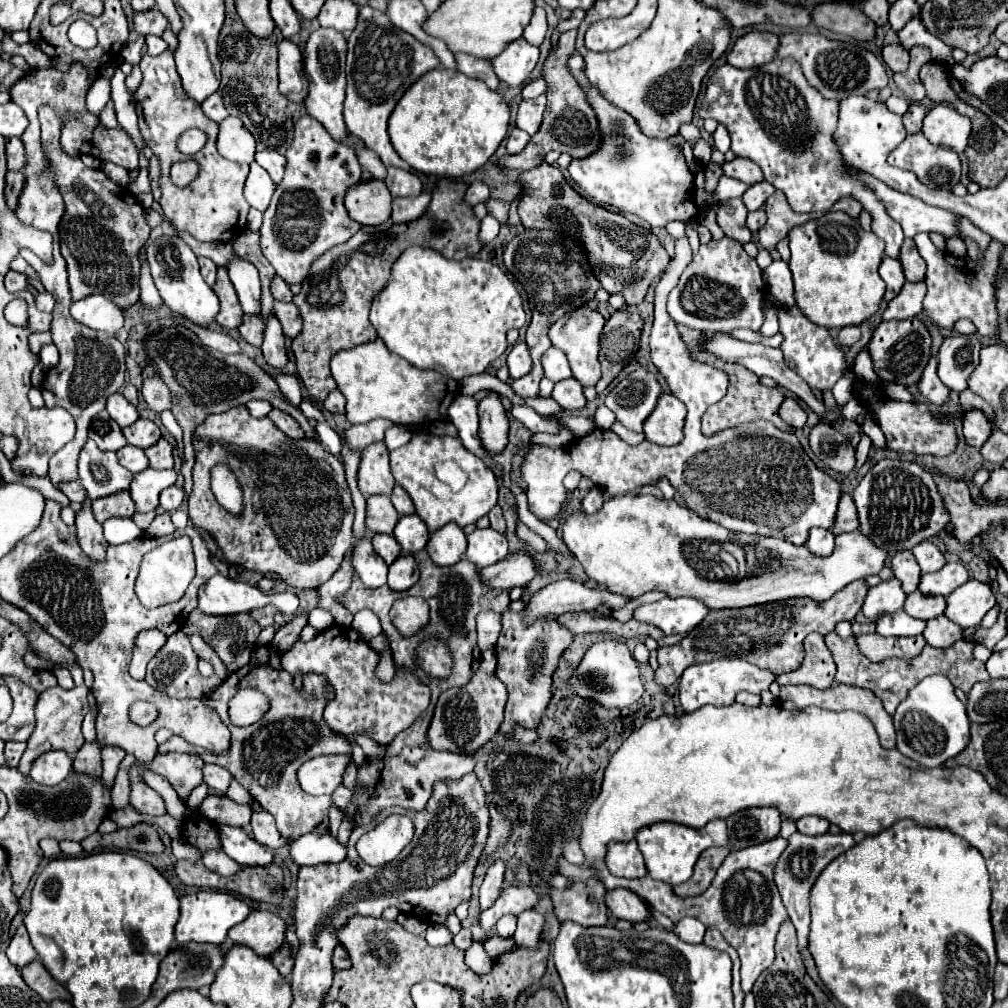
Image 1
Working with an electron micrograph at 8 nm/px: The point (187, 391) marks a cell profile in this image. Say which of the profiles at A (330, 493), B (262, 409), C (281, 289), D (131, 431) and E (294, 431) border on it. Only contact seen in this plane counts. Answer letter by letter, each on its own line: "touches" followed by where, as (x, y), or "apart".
A: touches (212, 414)
B: touches (262, 399)
C: apart
D: apart
E: touches (292, 417)

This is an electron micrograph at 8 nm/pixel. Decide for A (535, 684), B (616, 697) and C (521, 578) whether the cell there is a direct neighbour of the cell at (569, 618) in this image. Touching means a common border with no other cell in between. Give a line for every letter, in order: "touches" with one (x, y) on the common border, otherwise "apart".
A: touches (565, 626)
B: touches (615, 637)
C: apart

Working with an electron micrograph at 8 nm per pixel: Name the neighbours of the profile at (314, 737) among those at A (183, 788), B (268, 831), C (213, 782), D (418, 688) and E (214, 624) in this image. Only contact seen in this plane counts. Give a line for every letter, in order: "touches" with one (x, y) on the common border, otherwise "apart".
A: touches (184, 753)
B: touches (274, 821)
C: touches (223, 766)
D: touches (326, 722)
E: touches (248, 662)

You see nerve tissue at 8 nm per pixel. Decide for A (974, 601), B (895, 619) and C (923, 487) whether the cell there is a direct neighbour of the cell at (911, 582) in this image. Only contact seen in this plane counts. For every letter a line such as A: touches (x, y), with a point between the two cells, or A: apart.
A: apart
B: apart
C: touches (899, 551)

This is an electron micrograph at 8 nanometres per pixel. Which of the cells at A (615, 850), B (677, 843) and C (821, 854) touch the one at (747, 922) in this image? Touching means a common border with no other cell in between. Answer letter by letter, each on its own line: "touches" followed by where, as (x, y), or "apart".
A: touches (622, 877)
B: touches (659, 880)
C: touches (774, 882)

